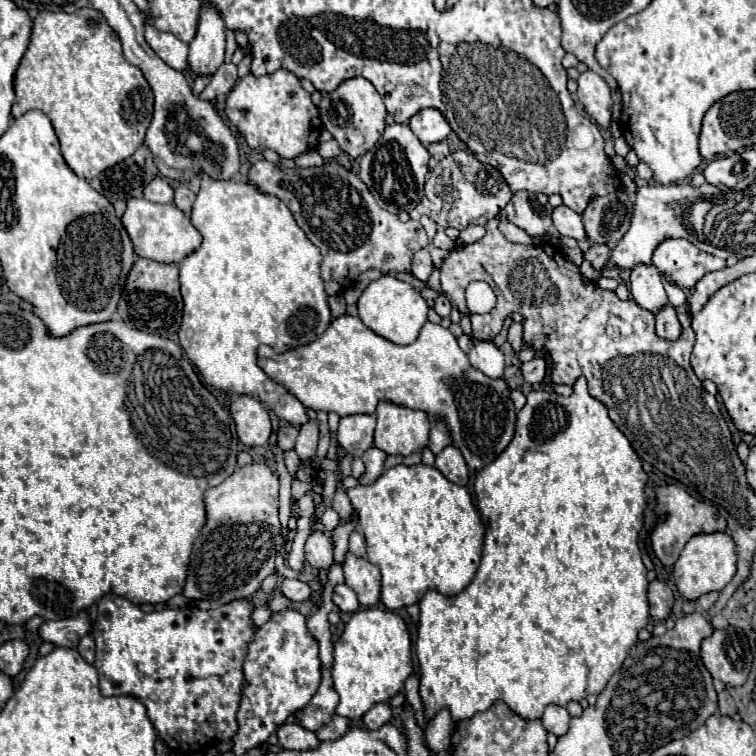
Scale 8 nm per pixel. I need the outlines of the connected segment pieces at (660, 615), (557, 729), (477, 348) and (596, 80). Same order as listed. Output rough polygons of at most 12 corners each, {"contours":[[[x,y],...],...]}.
{"contours":[[[649,582],[649,612],[665,620],[673,592],[665,582]],[[547,706],[541,718],[549,734],[567,734],[569,714],[563,706]],[[475,342],[469,362],[489,378],[501,378],[503,354],[493,342]],[[583,72],[577,96],[599,126],[609,128],[609,92],[599,74]]]}

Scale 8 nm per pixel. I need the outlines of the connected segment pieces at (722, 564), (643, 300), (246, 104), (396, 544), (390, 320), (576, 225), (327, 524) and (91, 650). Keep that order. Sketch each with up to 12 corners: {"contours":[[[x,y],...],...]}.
{"contours":[[[725,532],[693,536],[673,568],[683,600],[719,592],[735,574]],[[635,266],[633,300],[653,314],[669,304],[655,266]],[[285,68],[247,74],[225,114],[253,150],[297,158],[321,118]],[[395,466],[349,490],[389,610],[481,560],[467,488]],[[387,274],[357,302],[385,340],[417,340],[429,310],[411,284]],[[567,206],[553,210],[553,224],[561,236],[577,242],[585,238],[581,216]],[[333,508],[325,510],[319,518],[329,534],[337,526],[339,516]],[[91,636],[79,642],[77,650],[89,664],[95,662]]]}

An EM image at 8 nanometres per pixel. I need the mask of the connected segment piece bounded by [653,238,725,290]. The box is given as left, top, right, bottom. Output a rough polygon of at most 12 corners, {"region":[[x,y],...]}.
{"region":[[665,240],[653,264],[679,288],[693,288],[725,260],[689,240]]}

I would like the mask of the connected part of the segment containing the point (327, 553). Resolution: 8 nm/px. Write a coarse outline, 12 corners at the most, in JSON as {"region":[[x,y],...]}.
{"region":[[311,532],[305,542],[305,562],[329,568],[333,544],[327,532]]}

